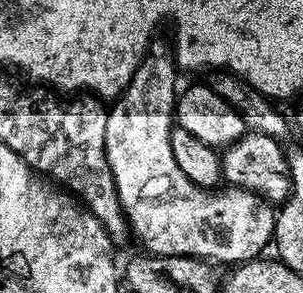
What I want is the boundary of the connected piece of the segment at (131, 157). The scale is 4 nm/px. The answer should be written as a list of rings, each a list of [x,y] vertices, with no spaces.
[[[151,41],[150,49],[130,77],[125,90],[109,107],[104,128],[104,148],[108,168],[112,172],[118,199],[126,214],[129,233],[133,237],[134,234],[138,237],[139,244],[146,249],[143,251],[154,256],[188,256],[209,260],[214,264],[250,262],[265,251],[262,250],[265,246],[271,245],[274,236],[275,207],[261,194],[254,194],[251,190],[237,188],[222,190],[223,188],[197,186],[192,184],[192,180],[188,180],[188,176],[184,176],[184,172],[180,172],[180,164],[176,164],[172,156],[172,144],[168,141],[168,135],[176,122],[174,115],[176,59],[171,47],[158,41]]]

